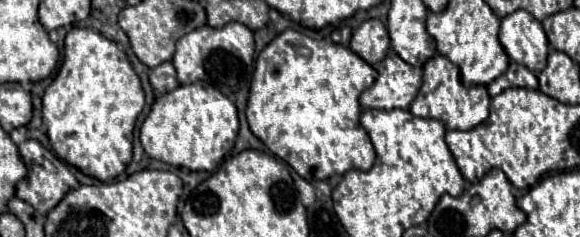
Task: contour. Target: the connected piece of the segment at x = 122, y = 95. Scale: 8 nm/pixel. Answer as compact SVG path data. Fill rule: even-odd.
M72 28L64 42L64 62L54 82L42 98L42 120L46 124L51 149L70 166L80 168L86 176L110 182L120 176L132 160L132 132L136 118L144 108L144 90L138 74L132 70L128 56L102 34L88 28Z

